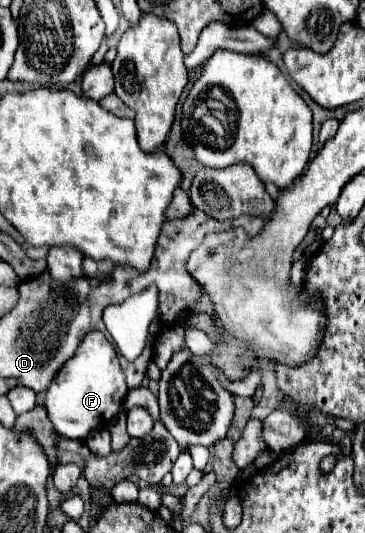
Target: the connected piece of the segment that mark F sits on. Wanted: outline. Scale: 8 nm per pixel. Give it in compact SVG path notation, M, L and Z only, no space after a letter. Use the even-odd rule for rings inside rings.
M90 332L90 336L86 336L86 340L80 344L80 354L74 354L52 380L44 406L60 436L86 440L92 430L104 426L122 410L126 392L128 386L114 346L102 332ZM82 356L86 356L86 366L82 364Z

